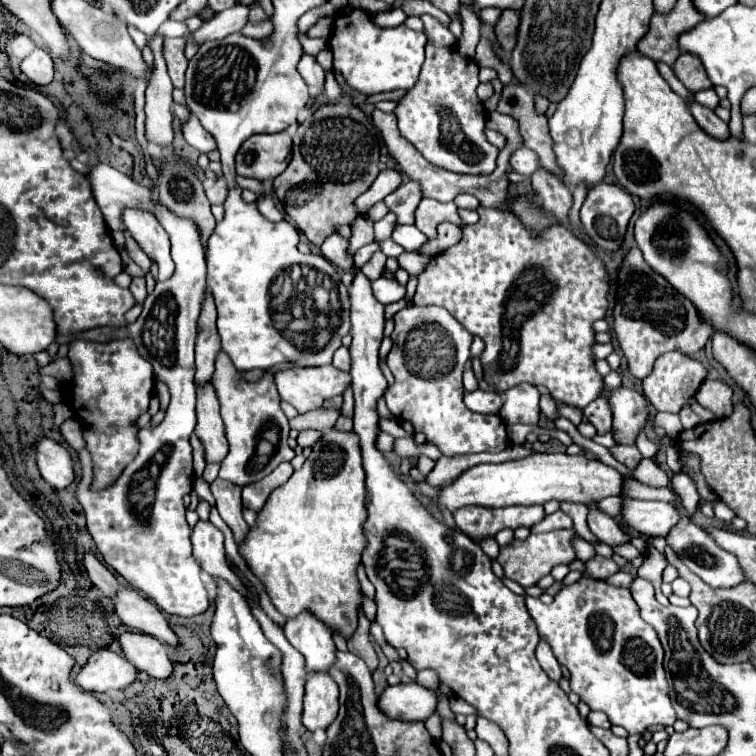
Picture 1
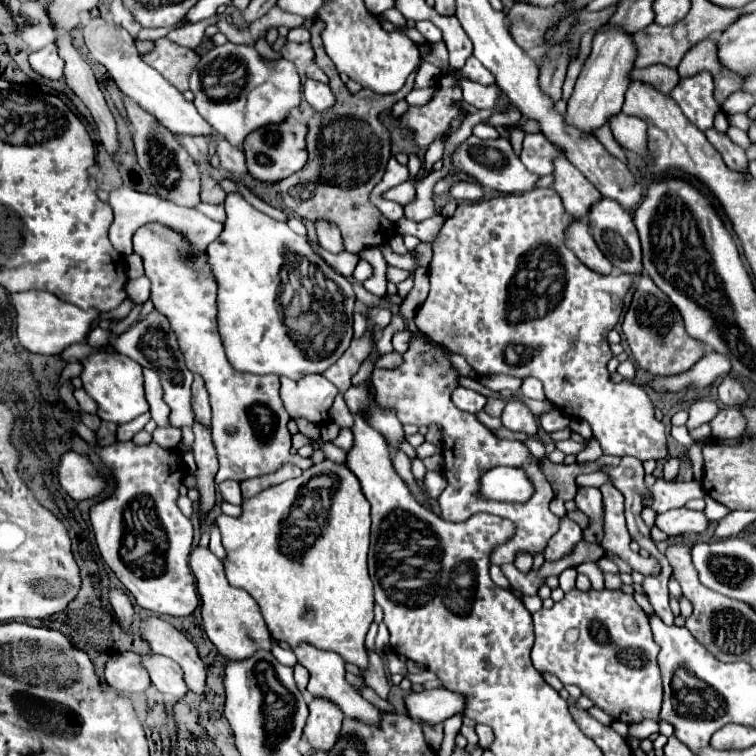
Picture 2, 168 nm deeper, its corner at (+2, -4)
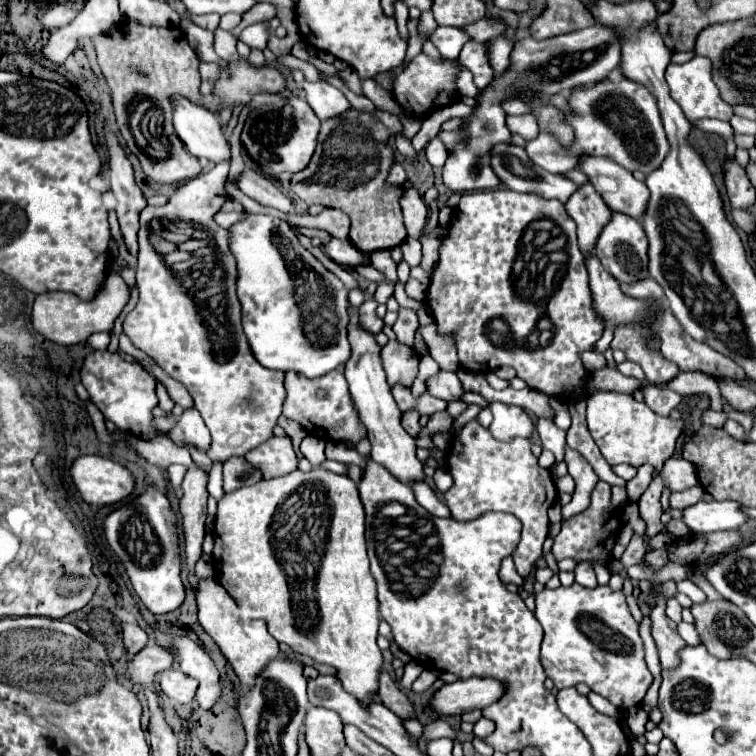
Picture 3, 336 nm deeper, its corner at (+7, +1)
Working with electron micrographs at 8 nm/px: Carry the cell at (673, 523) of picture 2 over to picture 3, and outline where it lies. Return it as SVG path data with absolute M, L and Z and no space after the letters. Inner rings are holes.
M732 500L724 502L696 502L682 510L682 522L696 534L710 534L716 530L736 530L748 520L740 512L740 504Z

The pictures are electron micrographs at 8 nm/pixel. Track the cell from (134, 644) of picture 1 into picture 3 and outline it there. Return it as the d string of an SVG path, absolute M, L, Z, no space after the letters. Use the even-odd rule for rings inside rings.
M170 668L166 672L158 674L158 684L162 688L162 692L176 700L178 704L190 704L194 700L194 692L196 692L196 680L190 678L188 674L180 672L178 668Z

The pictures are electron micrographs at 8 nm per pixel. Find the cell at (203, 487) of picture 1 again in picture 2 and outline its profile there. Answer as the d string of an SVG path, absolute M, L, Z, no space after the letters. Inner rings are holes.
M323 461L313 465L311 469L303 471L301 477L297 479L289 479L285 483L273 485L265 491L261 491L255 497L243 499L243 513L239 517L229 517L229 515L219 515L217 517L217 525L223 531L223 547L227 551L227 557L223 559L223 567L225 567L225 575L227 581L233 587L245 589L249 595L255 597L255 601L261 607L261 613L267 621L267 627L271 631L271 637L275 641L283 641L289 647L297 647L301 643L309 643L317 649L323 651L335 651L339 653L347 663L353 663L359 669L367 669L369 667L369 657L367 657L367 647L365 647L365 635L373 623L373 607L375 607L375 599L373 599L373 583L369 579L369 571L367 571L367 551L369 551L369 527L371 527L371 517L369 517L369 501L365 501L365 495L361 491L361 485L357 481L357 477L349 471L347 465L337 465L333 461Z

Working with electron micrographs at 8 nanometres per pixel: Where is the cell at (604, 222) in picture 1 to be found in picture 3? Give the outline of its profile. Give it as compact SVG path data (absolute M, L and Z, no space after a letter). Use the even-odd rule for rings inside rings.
M612 212L612 220L602 228L598 240L596 240L596 256L600 256L600 262L618 282L634 282L648 276L648 240L642 230L642 224L638 220L632 220L632 216L626 216L622 212Z

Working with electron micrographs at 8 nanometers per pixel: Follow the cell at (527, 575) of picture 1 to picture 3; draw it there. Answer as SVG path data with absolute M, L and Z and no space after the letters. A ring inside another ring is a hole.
M504 558L504 560L502 560L502 564L500 564L500 578L502 578L504 584L512 582L512 584L522 586L522 576L516 572L512 558Z

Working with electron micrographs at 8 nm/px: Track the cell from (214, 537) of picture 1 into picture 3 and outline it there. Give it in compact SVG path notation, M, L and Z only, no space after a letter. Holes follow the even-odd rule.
M216 576L200 578L196 586L196 602L198 602L198 622L200 626L210 634L210 638L218 644L226 660L232 664L236 676L244 686L252 686L252 680L256 678L256 672L264 668L268 660L280 654L278 642L272 640L272 636L266 632L264 620L248 620L240 618L240 606L236 600L224 590L224 586L216 580Z

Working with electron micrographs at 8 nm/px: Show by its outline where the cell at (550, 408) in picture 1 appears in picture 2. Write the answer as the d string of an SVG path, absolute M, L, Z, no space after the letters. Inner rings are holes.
M529 377L529 379L523 379L523 385L521 385L521 389L519 389L525 397L529 397L529 399L537 399L537 401L545 401L545 393L543 393L543 385L541 385L541 381L539 379L533 379L533 377Z

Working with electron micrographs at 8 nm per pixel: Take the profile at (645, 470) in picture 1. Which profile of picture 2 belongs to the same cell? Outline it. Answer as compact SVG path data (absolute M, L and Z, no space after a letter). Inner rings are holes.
M645 475L645 485L653 495L653 509L657 513L665 513L673 507L683 507L691 499L703 499L705 491L697 481L673 481L665 483L653 475Z

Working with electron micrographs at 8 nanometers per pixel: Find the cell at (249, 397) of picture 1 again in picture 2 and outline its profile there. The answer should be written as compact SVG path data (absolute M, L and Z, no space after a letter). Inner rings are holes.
M147 223L137 229L133 249L143 257L145 275L151 281L151 301L173 327L187 369L201 375L205 381L213 413L211 439L219 459L215 483L219 485L225 479L245 481L249 477L267 475L277 471L285 461L295 463L301 469L309 469L313 465L311 459L301 459L299 455L291 453L291 435L287 431L289 413L279 397L279 377L241 373L231 367L225 355L225 347L217 331L217 281L213 281L205 251L197 251L195 267L195 249L189 245L187 237L159 223ZM255 403L273 413L271 421L259 421L257 413L251 409Z

